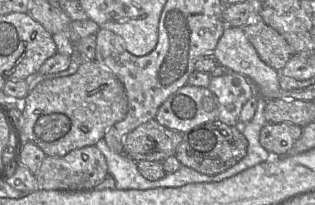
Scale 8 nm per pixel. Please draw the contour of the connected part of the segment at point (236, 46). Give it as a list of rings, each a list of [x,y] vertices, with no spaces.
[[[226,27],[212,54],[216,57],[220,66],[243,74],[252,83],[254,82],[264,99],[281,99],[280,91],[282,88],[279,83],[281,72],[270,67],[260,58],[256,49],[246,37],[242,27]]]

